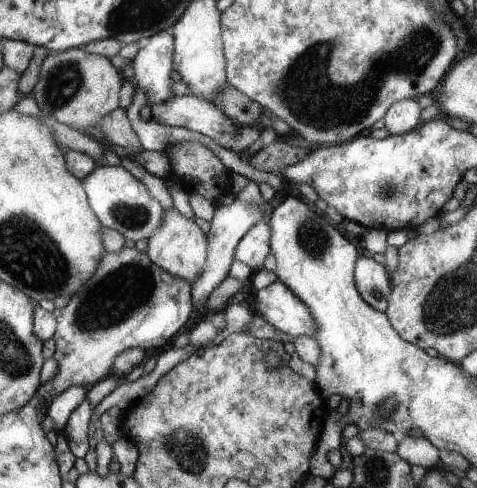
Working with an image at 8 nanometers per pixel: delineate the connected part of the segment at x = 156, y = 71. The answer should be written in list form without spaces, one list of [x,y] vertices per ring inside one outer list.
[[[162,31],[157,33],[152,38],[144,41],[140,47],[137,57],[134,61],[134,78],[137,81],[138,88],[146,93],[148,104],[154,106],[158,102],[170,102],[174,98],[171,88],[176,83],[171,74],[177,70],[174,63],[175,57],[175,40],[173,34]]]

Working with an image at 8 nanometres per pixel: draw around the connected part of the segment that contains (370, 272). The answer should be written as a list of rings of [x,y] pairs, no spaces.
[[[366,254],[357,262],[355,272],[357,290],[362,299],[375,310],[385,313],[389,305],[390,290],[393,282],[384,265],[374,260],[372,254]]]

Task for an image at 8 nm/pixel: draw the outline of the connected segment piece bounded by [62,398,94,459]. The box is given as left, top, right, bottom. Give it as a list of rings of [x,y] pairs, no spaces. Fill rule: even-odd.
[[[84,398],[80,406],[70,414],[70,419],[62,429],[76,459],[84,459],[89,451],[88,432],[90,432],[90,420],[94,411],[92,407],[88,398]]]

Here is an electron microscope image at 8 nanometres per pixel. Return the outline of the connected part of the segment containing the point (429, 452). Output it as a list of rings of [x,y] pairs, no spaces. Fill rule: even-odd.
[[[405,437],[397,442],[397,454],[410,465],[417,465],[426,470],[441,467],[440,452],[425,437]]]

